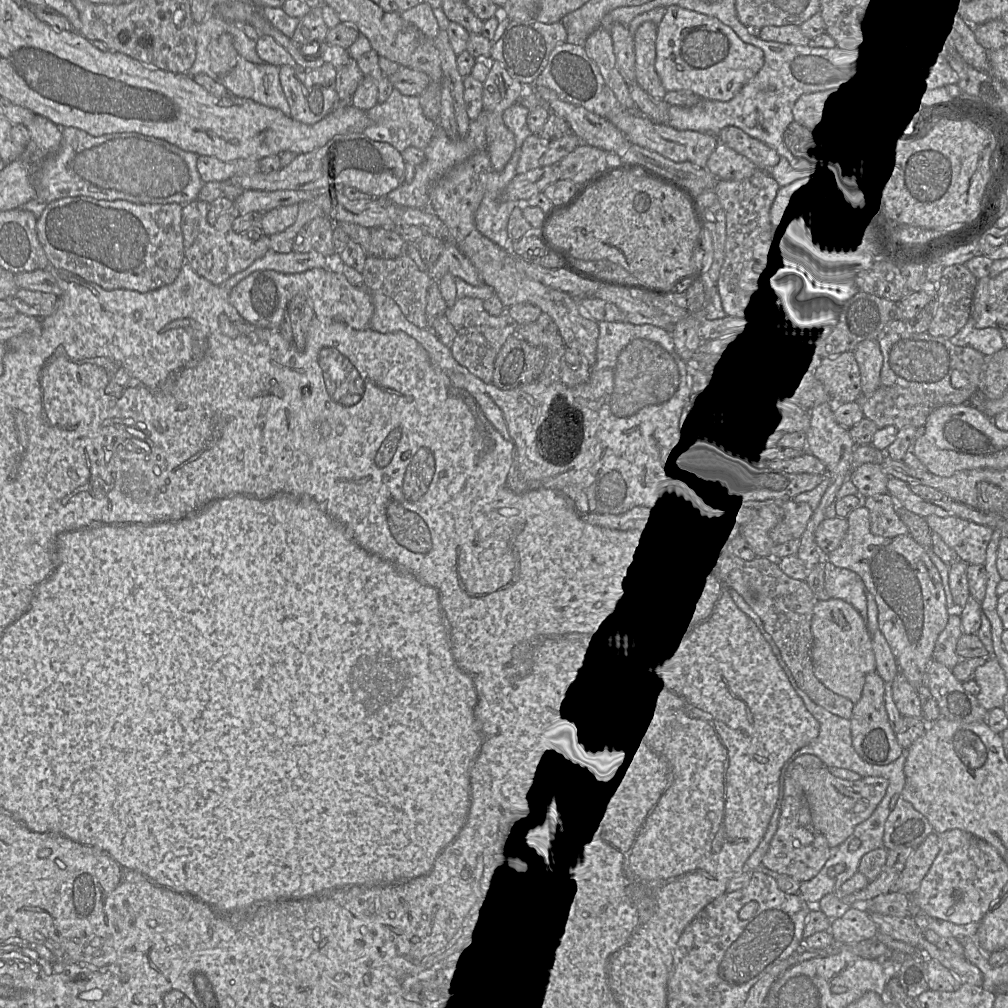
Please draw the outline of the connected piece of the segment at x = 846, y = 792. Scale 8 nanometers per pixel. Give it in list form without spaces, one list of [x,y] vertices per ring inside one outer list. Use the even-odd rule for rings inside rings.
[[[793,761],[789,764],[789,776],[802,787],[813,826],[826,838],[831,848],[842,844],[852,835],[857,825],[872,815],[888,787],[888,780],[882,777],[864,777],[848,781],[832,775],[827,767],[804,768]]]

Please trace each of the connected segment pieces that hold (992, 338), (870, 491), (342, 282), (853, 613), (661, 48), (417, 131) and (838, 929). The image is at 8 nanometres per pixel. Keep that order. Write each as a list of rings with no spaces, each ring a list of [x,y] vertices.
[[[971,316],[965,326],[950,338],[950,341],[957,346],[970,346],[985,356],[990,356],[1005,347],[998,329],[992,327],[976,328]]]
[[[865,463],[854,469],[848,479],[858,489],[858,495],[867,498],[888,493],[888,478],[889,476],[883,471],[881,465]]]
[[[331,261],[326,268],[313,268],[296,274],[255,271],[231,289],[229,300],[248,323],[279,329],[289,302],[297,295],[310,300],[314,315],[319,320],[343,323],[356,330],[370,328],[369,322],[374,313],[371,292],[365,287],[352,285]]]
[[[841,599],[818,601],[813,608],[811,631],[815,676],[830,691],[857,703],[861,698],[866,675],[876,672],[871,635],[860,613]]]
[[[672,5],[666,8],[657,25],[655,69],[667,92],[689,90],[702,99],[728,101],[759,72],[763,64],[763,51],[743,42],[716,17]]]
[[[395,88],[384,103],[377,104],[366,114],[372,125],[363,133],[371,140],[390,144],[400,153],[410,146],[424,150],[429,145],[437,126],[436,122],[423,114],[419,96],[406,96]]]
[[[850,907],[843,916],[831,921],[830,930],[836,943],[858,943],[874,938],[878,932],[869,913]]]

